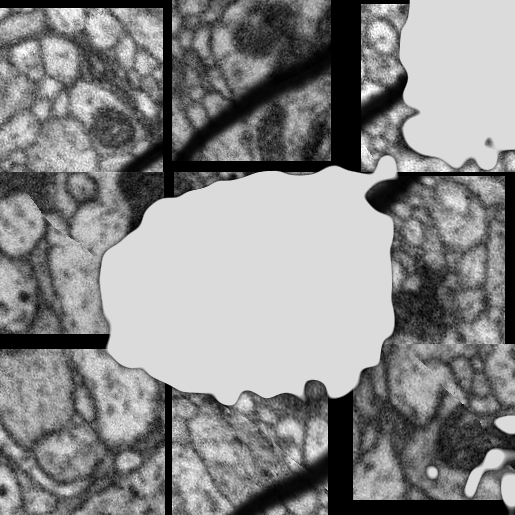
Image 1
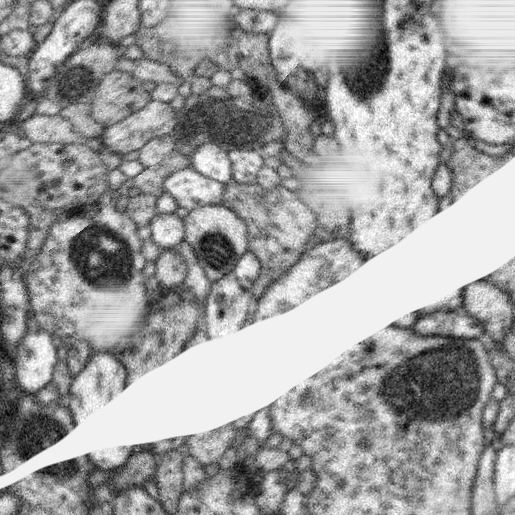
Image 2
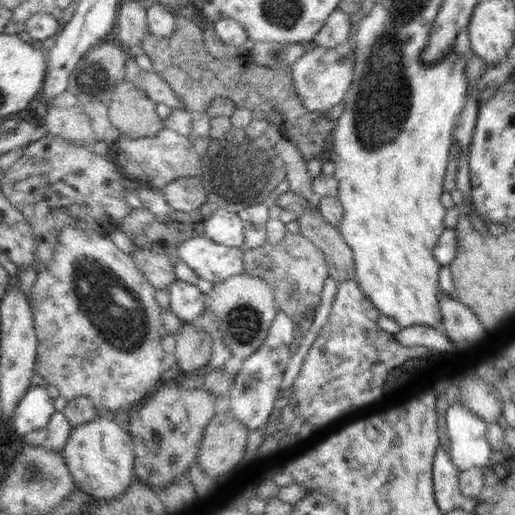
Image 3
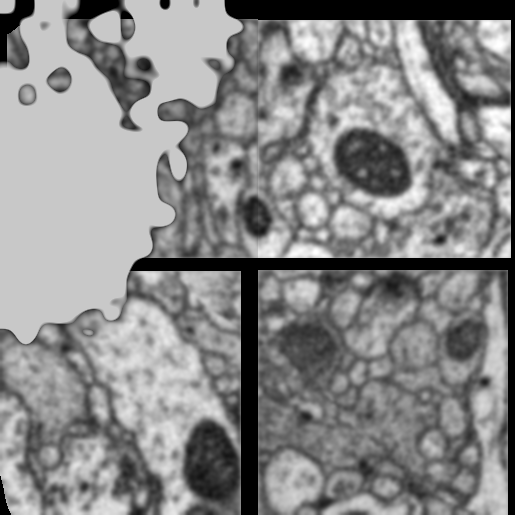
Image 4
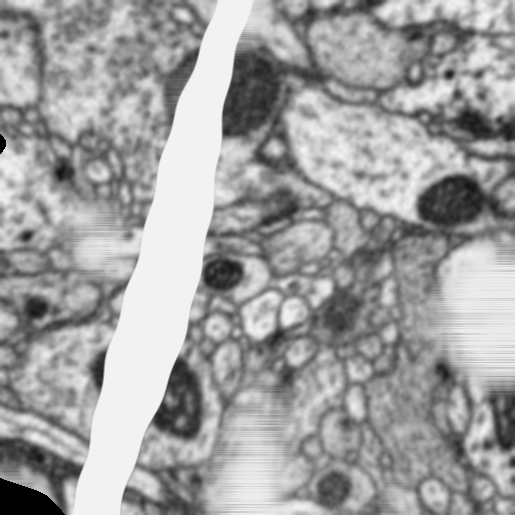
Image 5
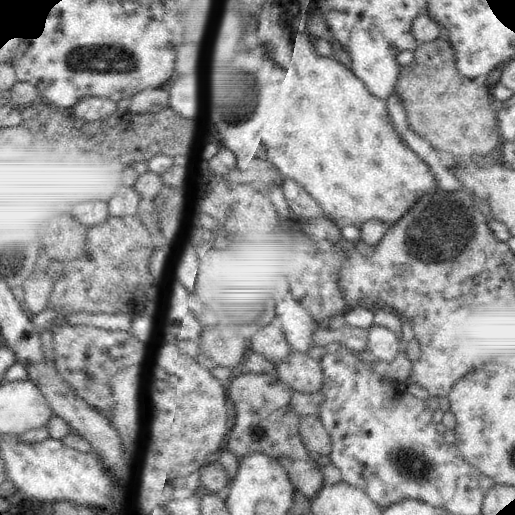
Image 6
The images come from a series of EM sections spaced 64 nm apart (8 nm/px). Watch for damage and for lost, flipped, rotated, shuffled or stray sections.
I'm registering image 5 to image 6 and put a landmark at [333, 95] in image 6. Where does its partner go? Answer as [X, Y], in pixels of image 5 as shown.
[395, 140]

